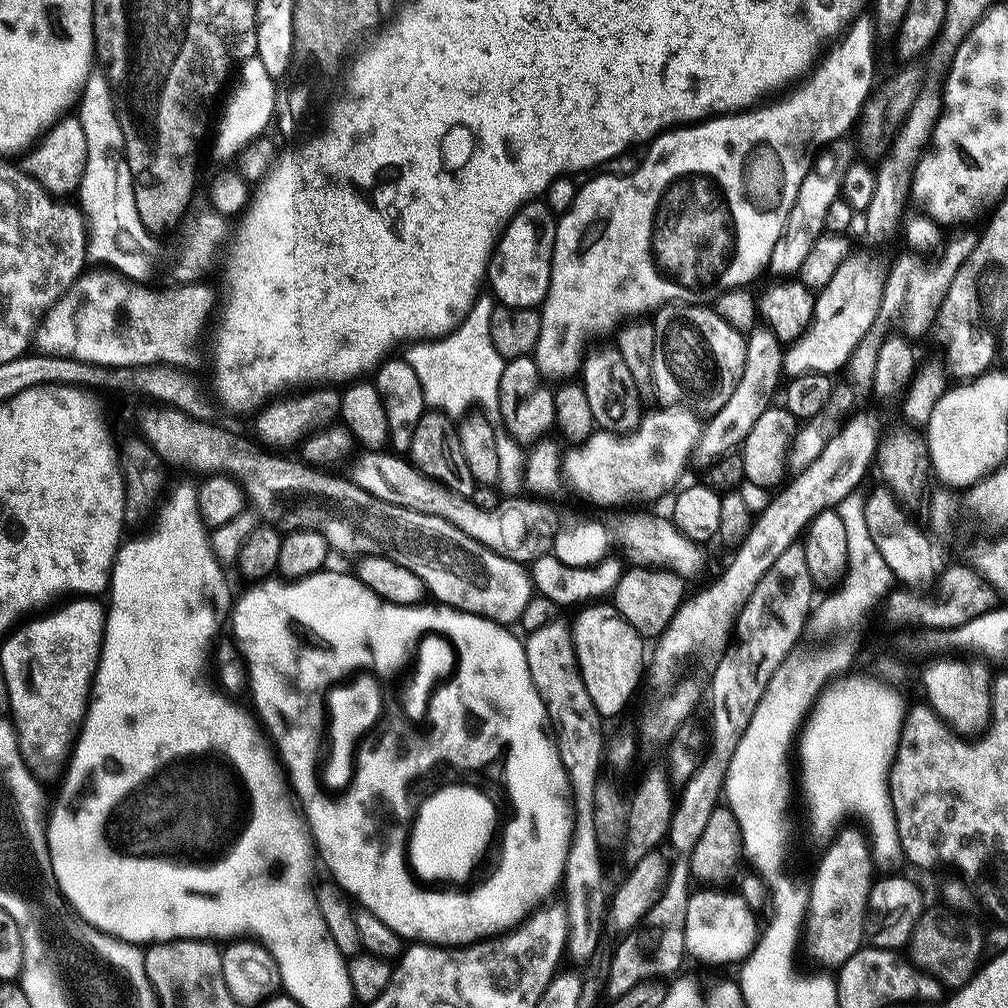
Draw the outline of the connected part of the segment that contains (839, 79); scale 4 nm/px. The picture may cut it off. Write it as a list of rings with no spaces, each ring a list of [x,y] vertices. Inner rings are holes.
[[[861,14],[848,25],[846,31],[831,45],[832,50],[813,67],[810,75],[803,81],[804,86],[789,96],[781,104],[772,104],[769,108],[756,106],[751,110],[721,114],[705,119],[703,122],[693,123],[691,126],[680,126],[675,130],[661,132],[647,145],[644,160],[637,163],[632,173],[625,176],[611,176],[596,174],[593,180],[582,183],[576,189],[576,196],[572,205],[563,212],[556,221],[556,237],[552,251],[552,265],[550,266],[550,280],[544,295],[544,303],[539,305],[540,329],[536,335],[534,359],[541,377],[549,381],[564,382],[581,371],[586,353],[589,351],[591,340],[599,336],[611,337],[621,326],[644,318],[647,314],[655,313],[656,309],[665,304],[683,302],[685,304],[711,305],[723,292],[732,288],[742,288],[751,285],[751,280],[761,271],[767,269],[770,262],[770,250],[774,250],[774,242],[778,242],[778,234],[782,234],[782,226],[786,226],[786,218],[790,214],[790,206],[794,206],[794,198],[798,198],[798,186],[802,186],[802,178],[812,168],[814,152],[808,149],[808,140],[816,150],[823,149],[833,142],[847,137],[853,131],[854,123],[860,117],[860,110],[868,97],[874,91],[872,79],[876,76],[876,54],[872,50],[875,43],[875,32],[871,19]]]

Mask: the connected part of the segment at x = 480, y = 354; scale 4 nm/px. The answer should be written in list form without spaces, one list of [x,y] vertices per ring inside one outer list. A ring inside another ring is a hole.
[[[484,295],[477,299],[476,305],[468,311],[458,327],[438,340],[413,343],[407,349],[409,352],[402,356],[410,370],[414,370],[418,376],[425,405],[443,412],[449,418],[458,418],[467,413],[472,402],[481,404],[485,408],[481,409],[488,414],[495,413],[498,406],[498,378],[502,378],[506,360],[490,342],[489,318],[494,300],[491,295]]]

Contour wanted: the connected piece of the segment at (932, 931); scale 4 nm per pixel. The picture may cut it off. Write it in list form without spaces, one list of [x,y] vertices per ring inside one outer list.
[[[926,910],[914,926],[912,937],[908,939],[906,945],[907,959],[926,974],[938,978],[938,982],[948,990],[963,988],[968,984],[981,967],[980,955],[985,955],[986,952],[985,933],[982,928],[980,932],[978,925],[971,924],[970,921],[955,916],[960,914],[952,912]]]

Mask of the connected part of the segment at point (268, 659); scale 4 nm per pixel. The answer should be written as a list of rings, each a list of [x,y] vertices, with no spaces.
[[[321,570],[313,576],[303,576],[300,580],[285,582],[280,578],[269,578],[253,583],[253,588],[248,588],[244,593],[237,595],[234,600],[234,607],[230,613],[230,625],[232,624],[231,635],[236,644],[239,645],[243,661],[247,664],[248,685],[252,692],[252,704],[255,715],[261,725],[266,729],[267,735],[275,745],[278,745],[278,754],[286,767],[286,774],[290,779],[290,786],[298,799],[299,807],[302,809],[305,819],[308,821],[312,831],[312,837],[316,846],[319,859],[328,867],[328,872],[333,881],[339,884],[349,897],[354,898],[355,903],[363,911],[374,914],[374,918],[382,918],[390,930],[408,942],[423,942],[426,944],[439,944],[441,946],[463,946],[475,944],[477,940],[487,940],[512,931],[517,924],[527,920],[537,908],[545,903],[544,900],[552,891],[561,887],[564,878],[564,867],[566,866],[566,854],[570,850],[572,841],[572,822],[574,809],[570,799],[572,787],[568,785],[568,775],[560,761],[560,755],[556,749],[555,739],[550,735],[550,725],[546,706],[530,678],[530,666],[526,666],[526,650],[524,640],[512,633],[511,627],[495,624],[484,616],[475,616],[469,612],[460,612],[457,608],[441,606],[436,602],[424,602],[419,606],[410,604],[385,604],[374,590],[370,590],[357,578],[355,574],[348,576],[344,572],[328,572]]]

